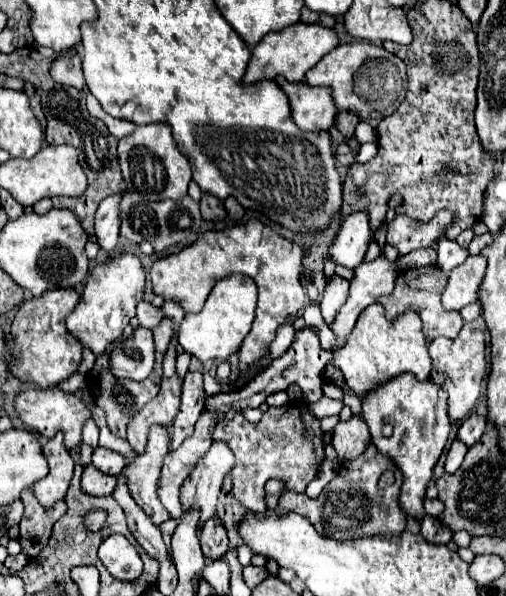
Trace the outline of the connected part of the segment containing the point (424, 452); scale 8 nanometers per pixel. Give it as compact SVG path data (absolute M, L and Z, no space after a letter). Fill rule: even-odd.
M400 374L378 384L378 388L370 390L370 394L360 398L360 404L362 404L362 418L370 428L372 444L376 444L382 454L396 460L396 466L404 474L404 484L400 492L402 510L408 516L422 520L424 516L422 502L424 502L426 486L432 478L432 468L436 466L452 428L452 422L446 410L448 406L446 390L442 390L442 386L430 378L420 382L416 380L414 374ZM384 424L394 426L394 432L390 438L384 438L380 434L380 428Z

